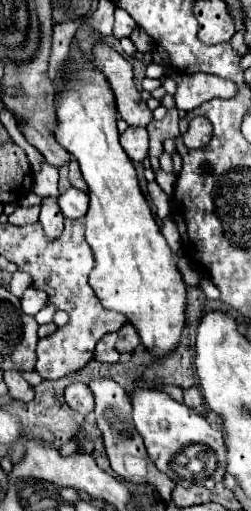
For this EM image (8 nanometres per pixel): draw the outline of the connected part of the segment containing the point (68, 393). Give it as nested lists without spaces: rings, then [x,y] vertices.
[[[73,382],[65,388],[65,402],[81,414],[89,414],[93,410],[93,394],[83,382]]]

